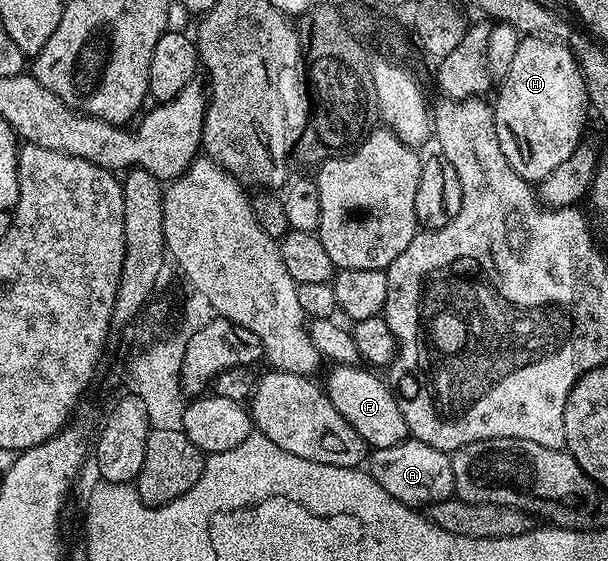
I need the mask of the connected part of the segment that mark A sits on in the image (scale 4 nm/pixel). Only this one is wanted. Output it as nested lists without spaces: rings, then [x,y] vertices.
[[[410,437],[392,447],[377,447],[369,455],[369,473],[397,501],[408,507],[426,509],[432,503],[445,501],[455,495],[453,481],[453,465],[451,455],[445,451],[433,449],[433,445],[425,445]]]

